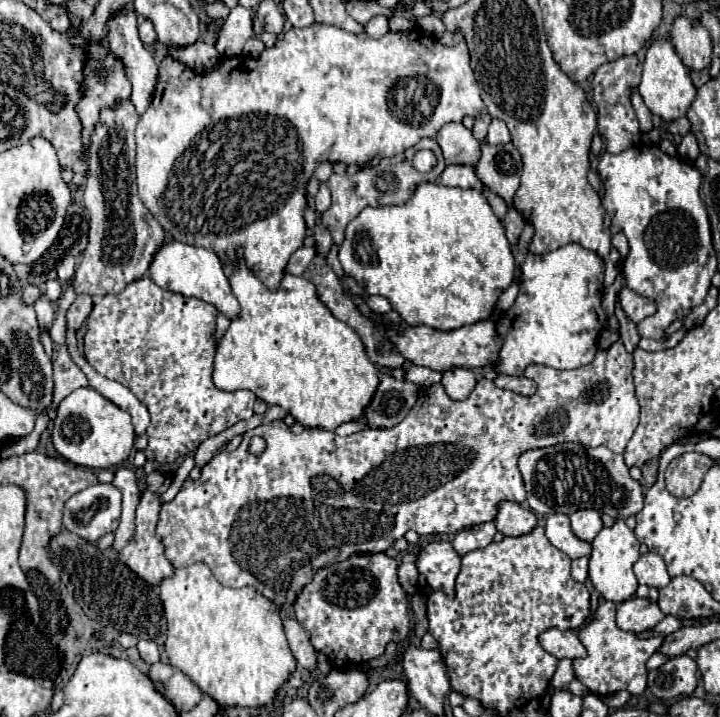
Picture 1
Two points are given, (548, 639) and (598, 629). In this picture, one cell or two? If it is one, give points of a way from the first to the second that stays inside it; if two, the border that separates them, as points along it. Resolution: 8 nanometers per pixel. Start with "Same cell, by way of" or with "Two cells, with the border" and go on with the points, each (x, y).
Two cells, with the border (573, 661), (574, 659), (587, 657), (587, 649), (585, 648), (585, 646), (583, 646), (581, 639), (577, 636), (577, 630)

